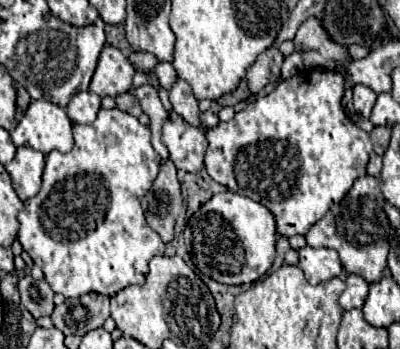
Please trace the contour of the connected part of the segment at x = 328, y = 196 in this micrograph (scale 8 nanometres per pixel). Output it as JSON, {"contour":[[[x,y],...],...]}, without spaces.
{"contour":[[[309,70],[283,80],[267,96],[237,112],[233,120],[219,122],[215,128],[207,130],[209,148],[205,152],[205,168],[209,176],[231,192],[243,194],[269,208],[277,222],[277,234],[285,238],[295,234],[305,236],[331,206],[343,200],[357,178],[367,176],[367,164],[373,156],[369,134],[345,116],[341,98],[343,76],[339,72]]]}

